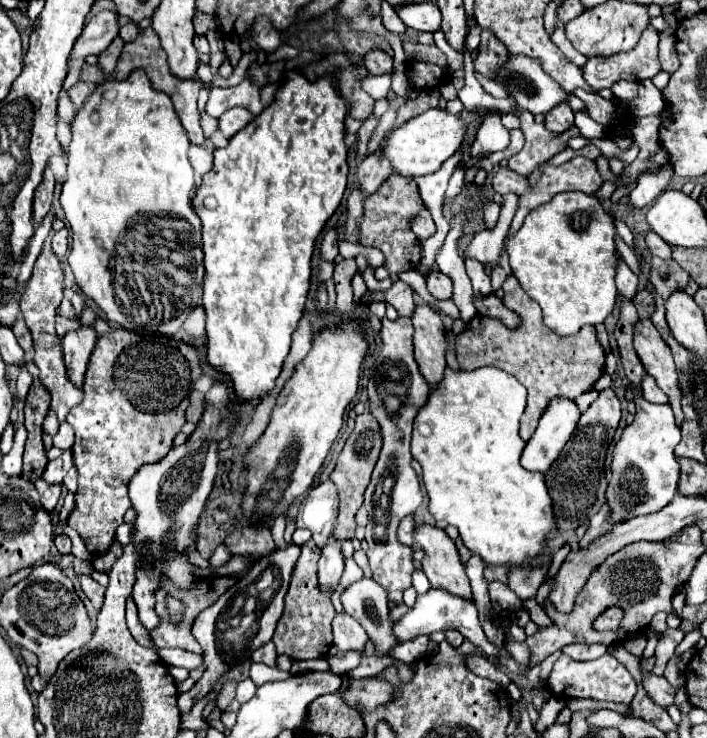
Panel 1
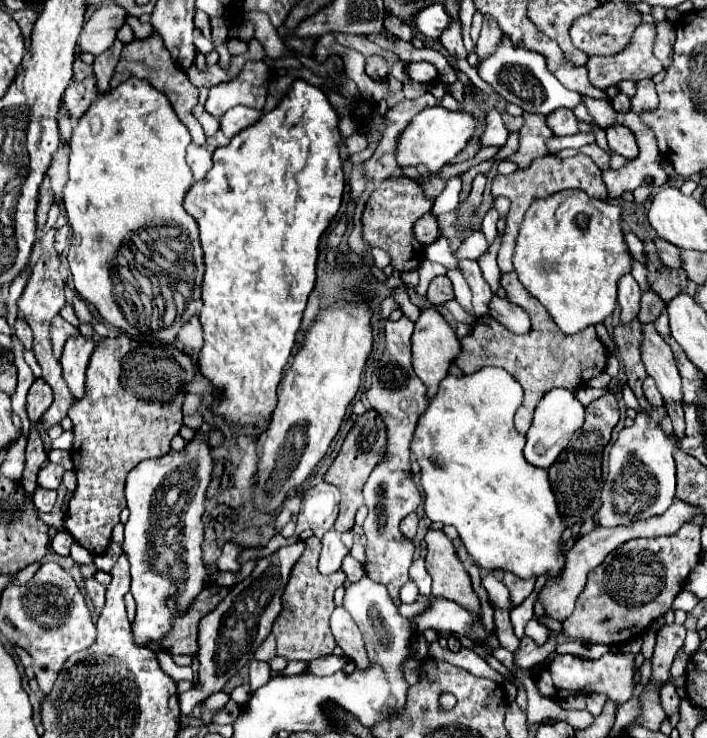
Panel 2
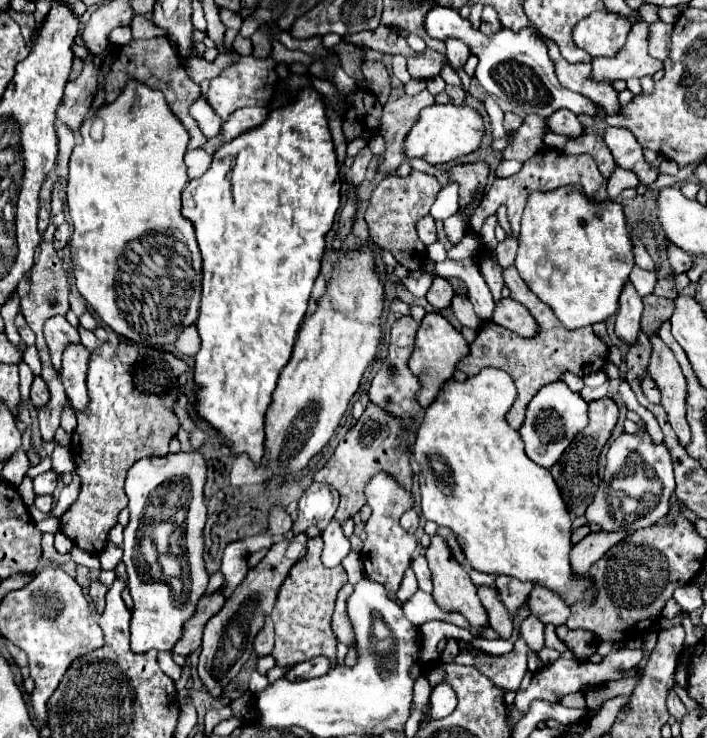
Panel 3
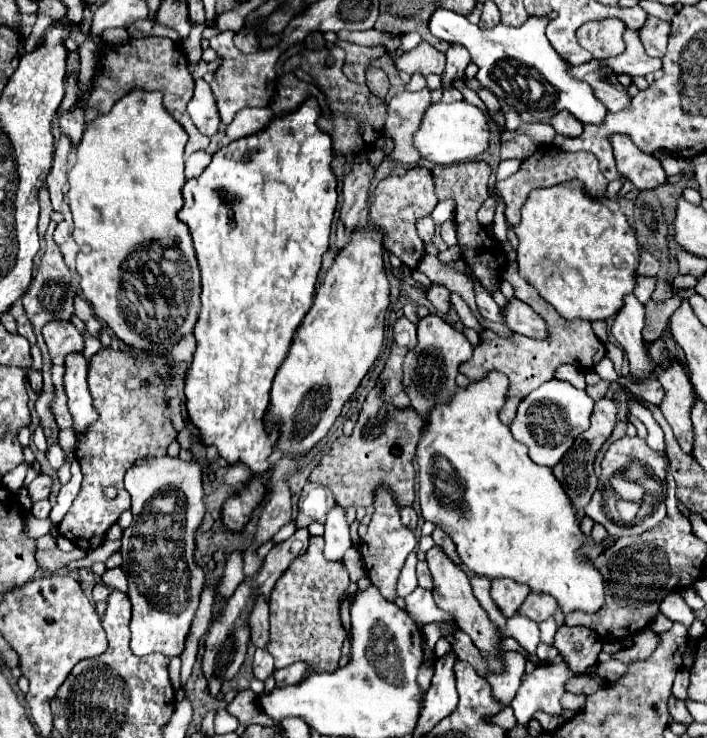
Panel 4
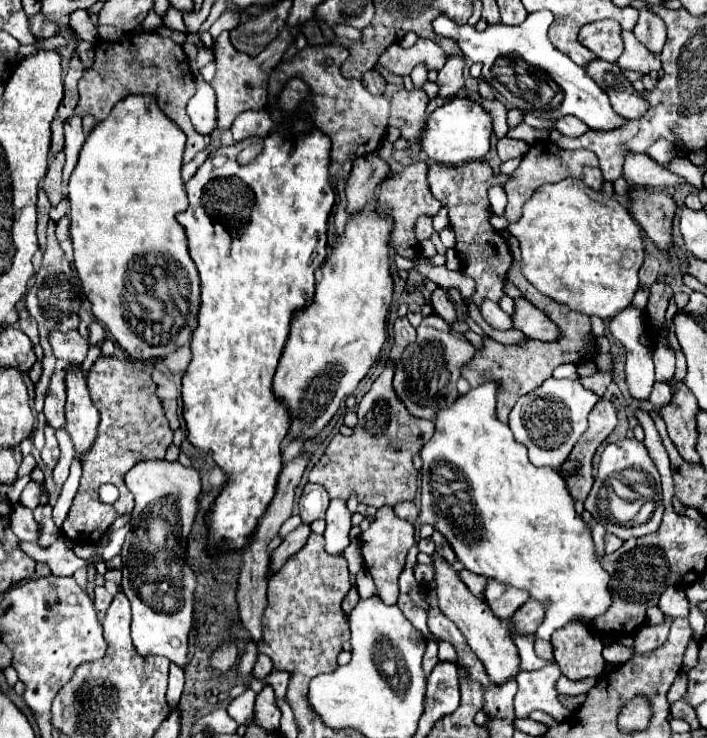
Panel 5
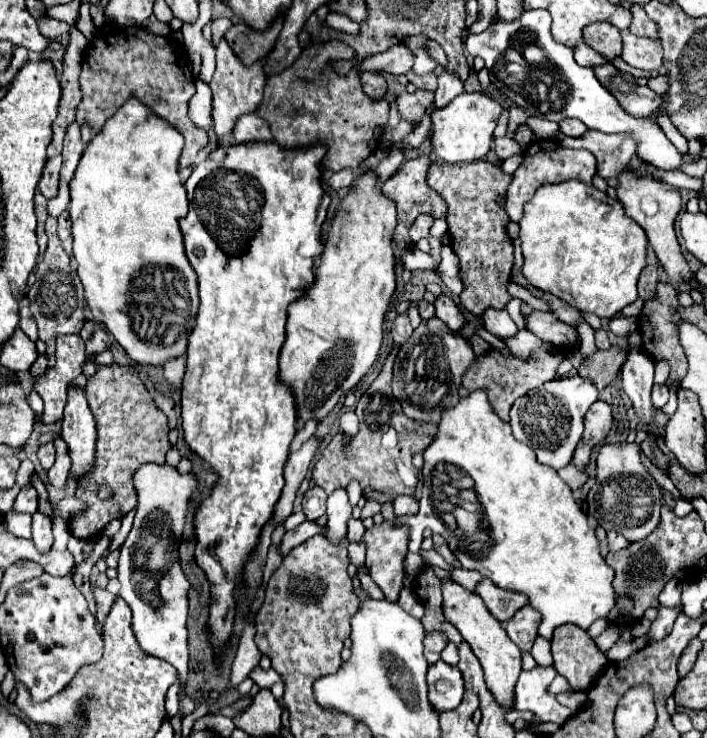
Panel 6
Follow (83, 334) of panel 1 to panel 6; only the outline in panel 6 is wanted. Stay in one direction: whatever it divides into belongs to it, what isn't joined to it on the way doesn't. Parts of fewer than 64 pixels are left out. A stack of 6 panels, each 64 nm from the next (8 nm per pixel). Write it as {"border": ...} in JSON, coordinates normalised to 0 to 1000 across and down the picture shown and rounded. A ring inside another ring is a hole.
{"border":[[[107,518],[96,526],[96,547],[91,553],[88,593],[99,607],[102,637],[113,648],[133,629],[136,612],[136,566],[124,553],[122,531]]]}

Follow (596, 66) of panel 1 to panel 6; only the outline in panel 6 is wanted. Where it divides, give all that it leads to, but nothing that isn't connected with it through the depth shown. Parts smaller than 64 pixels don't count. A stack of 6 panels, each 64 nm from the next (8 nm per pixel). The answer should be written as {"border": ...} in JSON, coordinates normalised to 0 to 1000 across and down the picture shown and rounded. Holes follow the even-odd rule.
{"border":[[[891,41],[877,42],[881,68],[880,81],[897,92],[922,98],[936,89],[936,62],[934,57],[917,54],[917,51],[902,51],[891,46]]]}

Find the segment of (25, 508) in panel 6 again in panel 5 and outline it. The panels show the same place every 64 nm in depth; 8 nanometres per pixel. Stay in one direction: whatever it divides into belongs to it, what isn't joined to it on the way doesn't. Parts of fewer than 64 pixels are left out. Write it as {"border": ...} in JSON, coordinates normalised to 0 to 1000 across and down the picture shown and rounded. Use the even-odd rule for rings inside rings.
{"border":[[[42,653],[42,656],[34,661],[34,667],[31,667],[31,672],[28,672],[28,680],[31,680],[37,688],[48,691],[48,688],[57,683],[59,669],[62,669],[62,656]]]}

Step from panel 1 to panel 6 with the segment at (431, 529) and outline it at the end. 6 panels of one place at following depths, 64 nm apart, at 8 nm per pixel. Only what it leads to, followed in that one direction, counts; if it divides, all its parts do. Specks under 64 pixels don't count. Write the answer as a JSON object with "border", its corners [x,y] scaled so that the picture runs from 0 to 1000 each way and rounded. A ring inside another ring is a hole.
{"border":[[[639,783],[625,786],[625,810],[628,810],[628,816],[625,816],[628,835],[648,851],[648,856],[656,862],[656,867],[665,873],[668,883],[679,894],[693,938],[699,940],[699,946],[707,954],[724,959],[727,927],[730,927],[733,913],[738,908],[736,905],[736,878],[730,878],[730,873],[724,873],[724,867],[719,867],[719,859],[713,856],[710,846],[690,829],[687,818],[679,813],[679,808],[659,799],[648,789],[642,789]]]}

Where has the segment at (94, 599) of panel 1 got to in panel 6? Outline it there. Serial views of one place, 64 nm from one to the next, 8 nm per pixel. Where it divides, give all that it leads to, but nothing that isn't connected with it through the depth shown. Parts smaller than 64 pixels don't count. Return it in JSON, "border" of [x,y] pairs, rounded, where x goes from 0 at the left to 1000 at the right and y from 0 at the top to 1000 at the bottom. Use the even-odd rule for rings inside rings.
{"border":[[[136,797],[133,799],[133,808],[136,808],[136,840],[144,846],[150,840],[150,835],[153,835],[153,829],[156,829],[164,808],[156,805],[147,797]]]}

